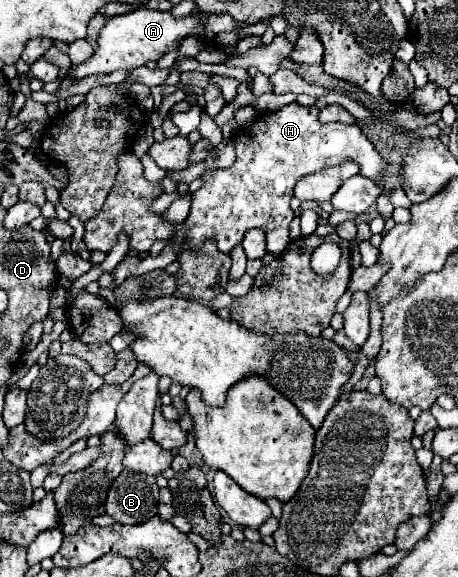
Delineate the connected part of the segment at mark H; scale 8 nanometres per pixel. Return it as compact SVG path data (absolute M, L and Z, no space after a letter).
M290 103L280 111L264 113L248 127L242 127L232 141L238 153L234 165L228 169L206 171L202 175L206 183L192 193L192 209L184 221L184 231L175 234L172 244L186 243L189 248L197 249L204 241L214 241L218 251L230 253L242 243L246 231L264 229L268 251L278 257L290 243L290 199L300 177L344 161L354 161L360 165L360 175L380 181L390 179L388 163L358 125L322 125L316 107Z

